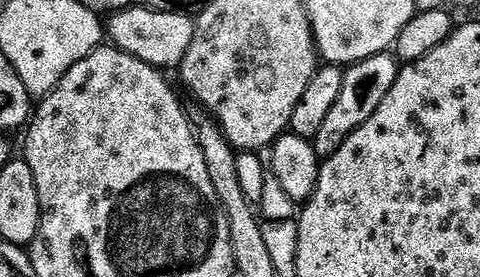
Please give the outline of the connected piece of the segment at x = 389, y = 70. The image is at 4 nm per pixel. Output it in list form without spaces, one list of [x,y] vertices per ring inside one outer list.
[[[391,53],[374,55],[360,63],[352,63],[344,70],[341,93],[313,140],[320,160],[337,153],[337,149],[341,149],[341,145],[345,145],[345,141],[349,141],[349,137],[357,133],[357,129],[361,129],[361,125],[365,125],[373,113],[377,113],[377,105],[381,105],[381,101],[385,101],[385,93],[393,89],[393,81],[397,81],[400,70],[399,60]]]

